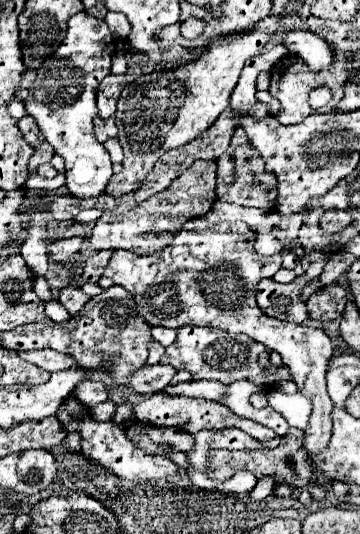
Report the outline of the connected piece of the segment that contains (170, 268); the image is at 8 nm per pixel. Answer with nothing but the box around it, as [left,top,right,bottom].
[104,218,334,474]

